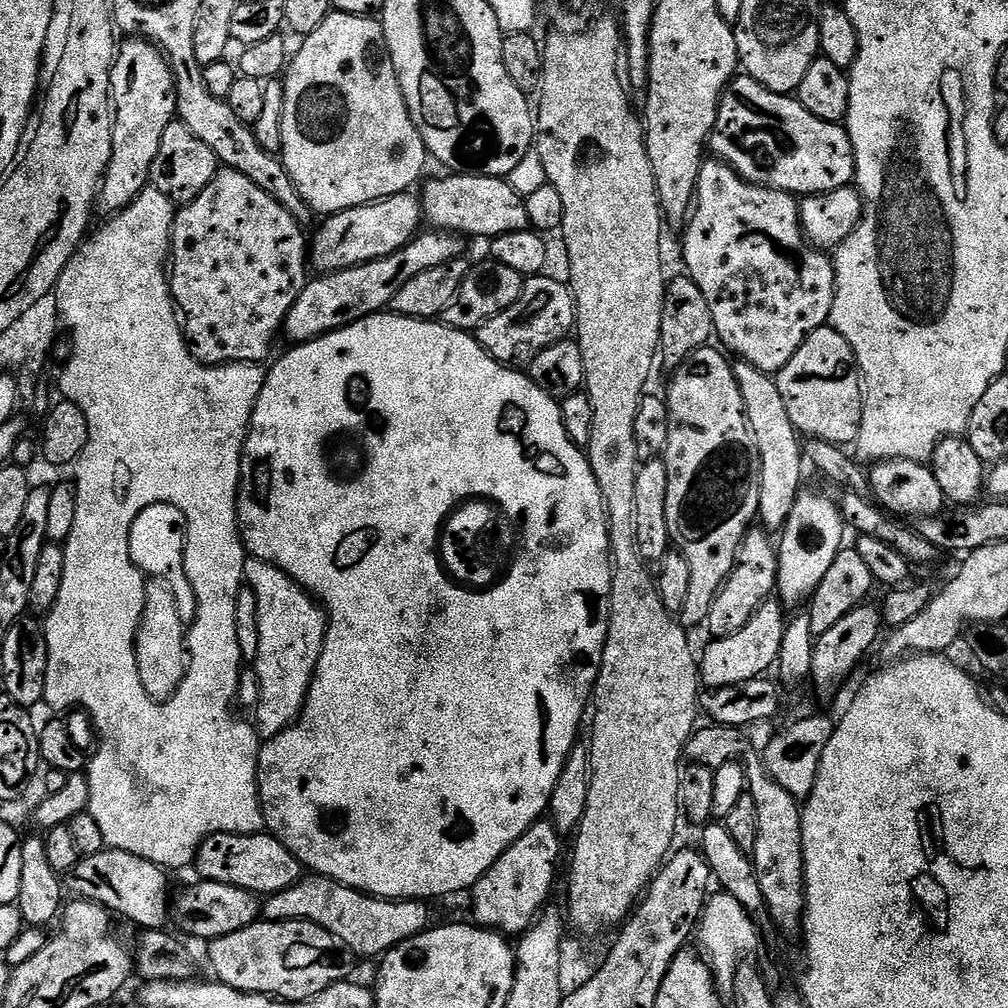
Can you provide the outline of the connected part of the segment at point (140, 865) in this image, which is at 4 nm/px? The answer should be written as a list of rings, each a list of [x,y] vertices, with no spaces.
[[[105,850],[83,857],[78,866],[67,873],[66,888],[73,897],[100,904],[117,917],[125,916],[140,930],[160,930],[170,920],[168,876],[165,869],[146,858],[138,858],[138,854]]]

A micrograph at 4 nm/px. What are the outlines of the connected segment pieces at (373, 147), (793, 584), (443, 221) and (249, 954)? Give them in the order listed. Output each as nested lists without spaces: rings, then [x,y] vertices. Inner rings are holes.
[[[335,10],[329,12],[322,26],[318,26],[318,30],[303,37],[301,49],[298,50],[297,56],[290,60],[282,83],[284,85],[284,113],[282,114],[282,146],[279,155],[282,157],[284,169],[288,171],[288,177],[296,187],[296,192],[307,202],[313,213],[331,214],[350,210],[354,206],[372,204],[376,200],[385,200],[391,196],[407,193],[412,190],[412,187],[415,189],[421,183],[420,175],[423,174],[424,167],[430,164],[428,148],[422,142],[412,121],[410,110],[406,106],[406,98],[402,94],[400,85],[400,75],[394,70],[388,47],[384,41],[384,25],[375,15],[359,16]]]
[[[801,491],[794,502],[794,510],[790,510],[784,531],[778,536],[776,592],[785,609],[796,610],[811,601],[818,590],[818,582],[822,582],[826,570],[830,570],[830,562],[834,562],[840,549],[845,547],[844,532],[846,525],[835,499],[831,500],[820,492]]]
[[[444,175],[448,176],[432,180],[428,185],[425,183],[418,192],[422,220],[429,229],[459,234],[464,238],[495,238],[502,234],[529,231],[524,198],[511,188],[507,179],[499,176]]]
[[[309,920],[257,922],[234,934],[219,936],[207,948],[219,983],[278,1000],[309,1000],[332,984],[347,981],[354,961],[348,945]]]

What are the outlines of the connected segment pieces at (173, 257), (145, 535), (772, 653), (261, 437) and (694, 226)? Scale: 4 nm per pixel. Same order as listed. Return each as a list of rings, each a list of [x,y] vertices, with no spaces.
[[[221,167],[210,186],[177,211],[170,253],[172,301],[182,317],[188,349],[196,360],[209,366],[264,362],[276,335],[281,335],[290,306],[310,279],[310,244],[300,228],[301,221],[270,198],[266,190],[254,186],[246,174],[233,168]]]
[[[155,504],[146,506],[146,510],[142,510],[138,518],[134,518],[130,526],[128,545],[134,566],[139,568],[145,577],[167,584],[174,594],[174,603],[178,606],[178,618],[182,618],[185,626],[191,626],[198,614],[198,598],[194,594],[194,586],[190,586],[190,578],[186,578],[184,542],[187,535],[188,523],[182,510],[169,504]]]
[[[775,599],[765,600],[764,604],[738,630],[738,634],[721,636],[711,641],[712,645],[699,657],[700,678],[705,689],[732,688],[735,684],[759,680],[767,668],[775,665],[786,627],[786,612]]]
[[[377,314],[367,316],[345,328],[334,330],[305,344],[289,347],[289,352],[271,369],[267,369],[262,394],[254,406],[252,421],[248,427],[248,440],[244,443],[244,457],[240,467],[240,489],[236,499],[236,513],[240,523],[240,537],[244,539],[244,550],[249,557],[270,562],[278,566],[322,605],[328,618],[328,633],[322,646],[322,658],[318,658],[316,673],[310,690],[306,694],[300,719],[278,734],[273,740],[266,740],[260,746],[260,761],[256,771],[256,785],[260,791],[260,808],[264,811],[264,827],[294,858],[298,858],[309,873],[326,876],[329,880],[344,884],[381,900],[423,900],[432,902],[435,896],[452,896],[455,892],[467,893],[498,858],[526,830],[547,813],[548,803],[554,794],[558,774],[566,766],[568,755],[577,747],[576,735],[580,732],[580,719],[590,708],[590,701],[596,686],[596,679],[602,666],[602,654],[608,637],[608,599],[612,589],[612,551],[608,537],[608,518],[604,511],[602,490],[594,470],[590,466],[585,449],[579,448],[566,434],[562,426],[562,414],[557,400],[546,390],[534,383],[531,376],[507,364],[500,364],[479,344],[475,335],[449,328],[436,320],[415,320],[409,316]]]
[[[715,158],[700,165],[694,207],[684,232],[684,264],[687,275],[702,290],[710,306],[712,331],[733,357],[758,370],[775,374],[794,358],[798,346],[819,328],[829,323],[836,297],[836,270],[823,251],[804,239],[800,227],[800,205],[790,192],[760,188],[741,180],[726,164]]]

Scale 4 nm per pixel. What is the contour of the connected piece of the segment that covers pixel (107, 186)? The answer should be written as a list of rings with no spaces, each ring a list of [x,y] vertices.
[[[128,38],[119,45],[116,60],[112,63],[110,74],[112,87],[112,149],[110,162],[104,171],[104,180],[100,183],[98,208],[104,214],[120,212],[134,198],[138,198],[149,187],[152,178],[154,157],[158,154],[158,146],[162,146],[162,134],[166,134],[166,126],[177,119],[176,115],[176,83],[168,65],[168,58],[149,40]]]

